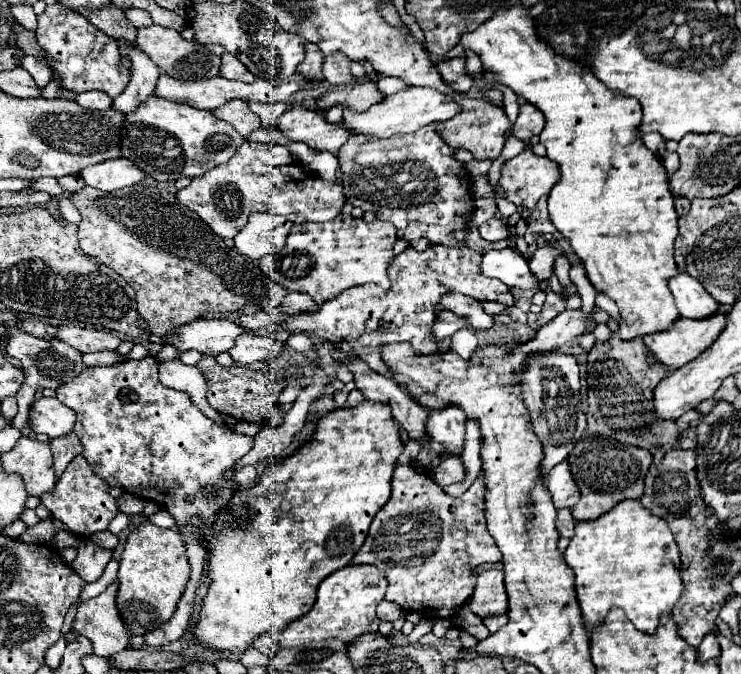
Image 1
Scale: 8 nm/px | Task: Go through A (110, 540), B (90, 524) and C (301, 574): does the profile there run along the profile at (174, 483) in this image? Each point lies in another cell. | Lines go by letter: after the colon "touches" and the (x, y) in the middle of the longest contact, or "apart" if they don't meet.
A: apart
B: touches (94, 472)
C: touches (215, 519)

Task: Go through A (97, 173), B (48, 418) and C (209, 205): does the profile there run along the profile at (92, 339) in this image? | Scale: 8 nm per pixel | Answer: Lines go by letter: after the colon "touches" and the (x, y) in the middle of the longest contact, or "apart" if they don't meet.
A: apart
B: apart
C: apart

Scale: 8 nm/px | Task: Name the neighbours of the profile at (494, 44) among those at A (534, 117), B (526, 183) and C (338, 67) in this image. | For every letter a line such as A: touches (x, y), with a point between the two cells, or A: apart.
A: touches (539, 110)
B: touches (558, 171)
C: apart

